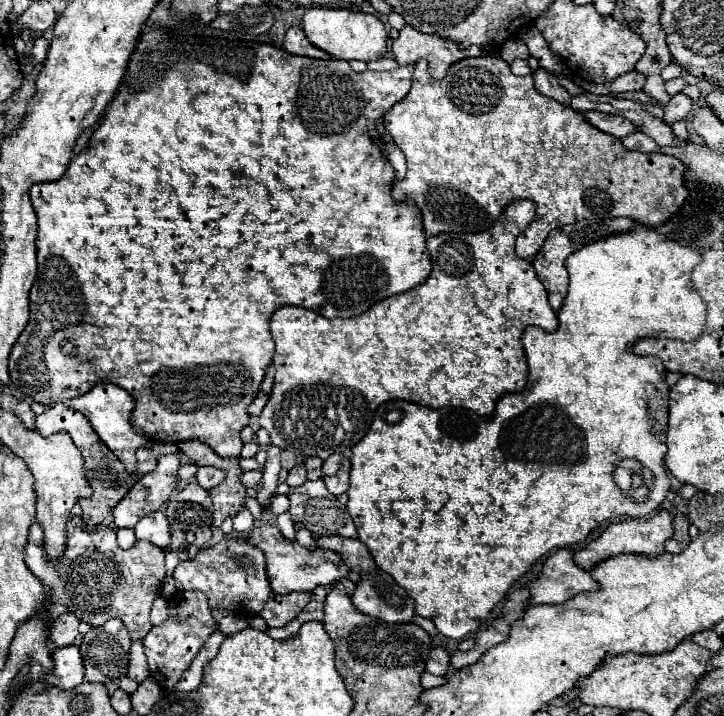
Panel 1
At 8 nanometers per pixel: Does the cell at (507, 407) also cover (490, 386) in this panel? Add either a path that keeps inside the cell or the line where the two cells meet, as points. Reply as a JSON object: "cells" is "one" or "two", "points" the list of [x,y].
{"cells":"two","points":[[457,407],[464,407],[480,416],[491,416],[494,413],[496,404],[499,402],[499,399],[502,399],[504,394],[524,391],[529,371]]}

